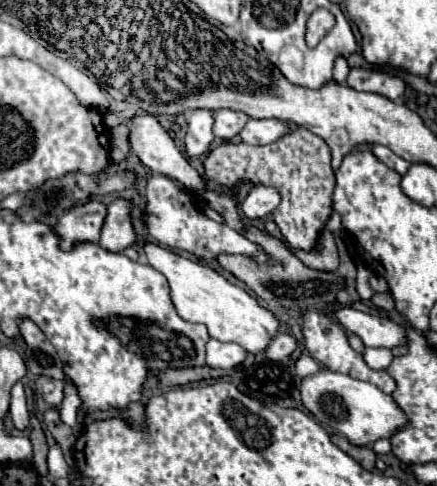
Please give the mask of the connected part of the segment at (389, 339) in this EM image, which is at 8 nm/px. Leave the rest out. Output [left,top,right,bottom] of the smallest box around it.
[329,304,407,348]

